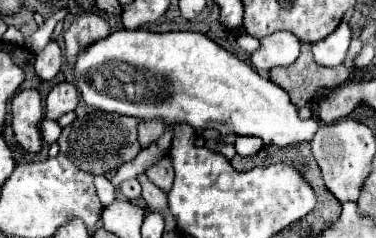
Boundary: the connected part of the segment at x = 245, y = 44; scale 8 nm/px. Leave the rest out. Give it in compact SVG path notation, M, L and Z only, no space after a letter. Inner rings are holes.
M242 33L242 35L238 35L238 39L236 39L236 43L238 43L238 47L240 49L244 49L246 53L252 53L252 51L256 51L260 45L258 45L258 39L254 39L254 37L250 37L250 35L246 35L246 33Z

